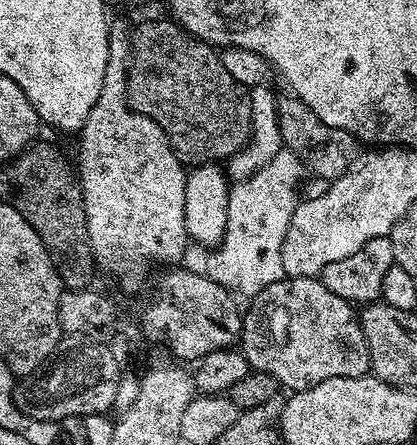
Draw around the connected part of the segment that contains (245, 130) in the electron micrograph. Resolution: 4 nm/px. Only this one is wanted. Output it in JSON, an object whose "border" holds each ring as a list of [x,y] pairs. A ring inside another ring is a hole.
{"border":[[[166,19],[167,21],[143,21],[139,26],[134,26],[131,38],[131,61],[127,64],[127,101],[139,112],[149,119],[153,119],[153,123],[157,123],[157,127],[161,127],[161,131],[165,131],[165,135],[169,139],[169,143],[173,147],[173,151],[179,160],[186,163],[188,166],[210,165],[212,163],[223,163],[228,158],[234,156],[235,153],[240,153],[247,145],[247,141],[251,137],[251,118],[250,111],[250,95],[246,85],[239,85],[237,79],[233,79],[233,75],[229,75],[229,71],[225,71],[223,66],[222,56],[206,41],[197,39],[189,31],[185,31],[174,20]]]}

